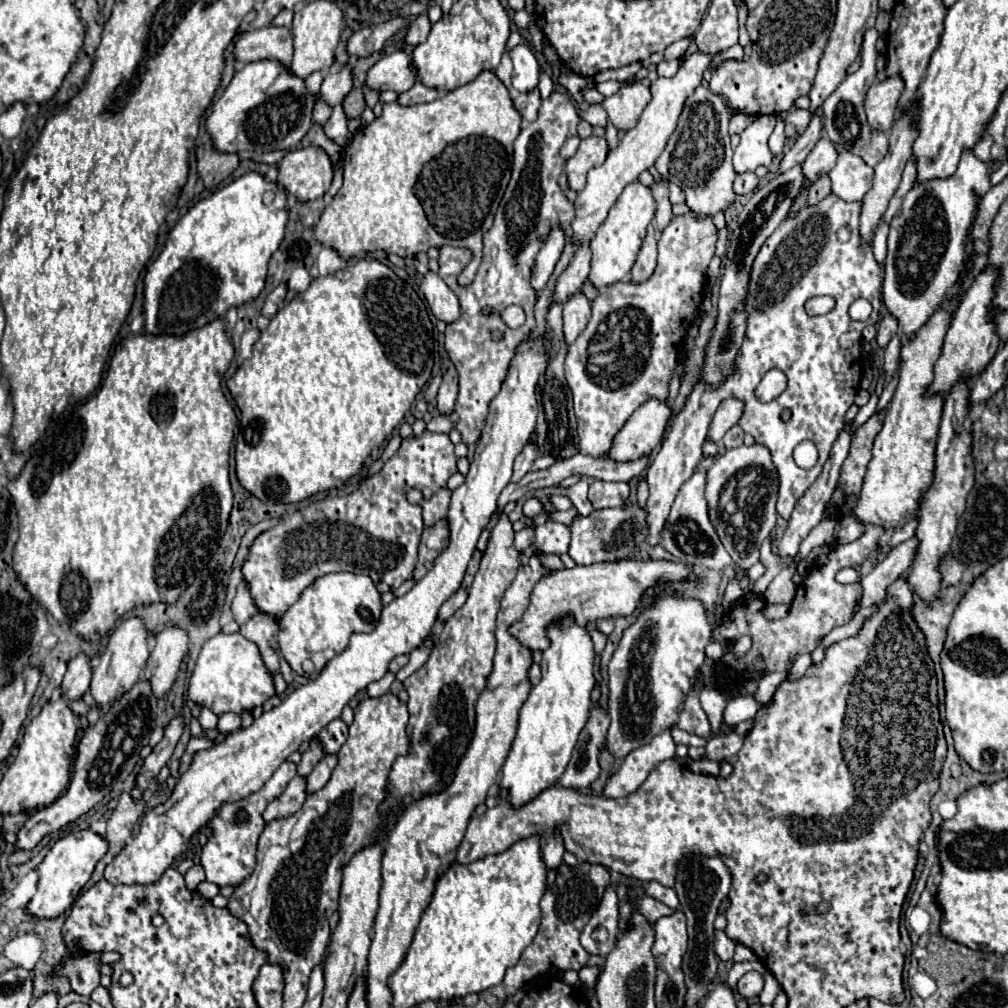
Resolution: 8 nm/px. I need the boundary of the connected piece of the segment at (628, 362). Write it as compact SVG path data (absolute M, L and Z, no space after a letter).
M688 211L670 221L662 231L658 241L658 265L654 273L642 281L634 283L632 279L620 281L596 295L592 301L592 317L584 333L570 345L566 359L566 381L572 389L573 408L578 417L578 435L580 435L580 453L590 457L602 457L608 447L612 447L614 435L624 427L628 417L646 401L668 397L670 379L674 377L678 363L678 347L686 337L686 331L694 325L696 313L702 305L704 291L704 271L714 257L718 231L712 223L712 217L700 219L696 213Z

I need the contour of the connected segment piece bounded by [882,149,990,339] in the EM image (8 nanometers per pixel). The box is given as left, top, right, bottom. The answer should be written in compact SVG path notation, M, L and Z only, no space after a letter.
M964 149L954 175L914 183L904 195L900 211L890 221L882 299L886 309L900 321L906 339L930 319L946 291L958 281L964 263L964 239L974 219L976 201L988 187L986 163L978 161L970 149Z

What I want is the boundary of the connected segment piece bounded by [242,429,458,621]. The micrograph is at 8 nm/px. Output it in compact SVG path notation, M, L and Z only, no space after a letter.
M424 431L420 437L406 437L402 439L400 449L386 461L386 465L366 477L360 487L342 497L330 497L316 503L310 503L304 509L284 515L278 525L260 533L250 547L250 555L242 565L242 575L250 587L250 595L256 601L258 611L272 615L276 621L286 613L290 605L294 605L300 593L318 577L336 571L354 571L366 573L372 577L380 593L398 589L406 579L412 579L416 559L418 559L418 545L420 535L424 531L422 523L422 507L412 505L406 501L408 489L418 489L430 499L436 491L446 487L446 481L456 473L456 455L454 445L446 433L432 433Z

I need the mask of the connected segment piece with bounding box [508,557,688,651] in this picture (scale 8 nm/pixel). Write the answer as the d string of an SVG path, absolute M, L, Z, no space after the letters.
M626 559L614 563L594 563L588 567L572 567L558 569L544 575L530 595L530 605L524 611L522 619L508 627L510 635L530 651L544 651L548 647L548 637L544 635L544 627L552 623L552 619L560 615L574 615L578 623L588 625L590 621L600 621L604 617L620 617L632 615L636 605L640 603L642 593L656 585L658 579L666 581L682 581L688 577L688 567L684 563L674 561L652 561L652 559Z

